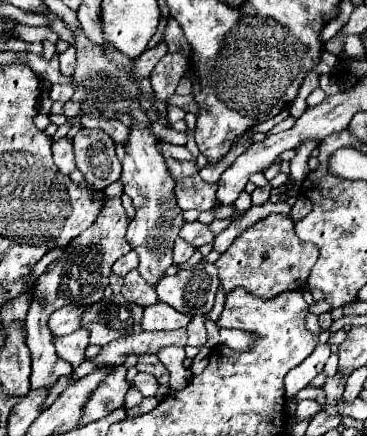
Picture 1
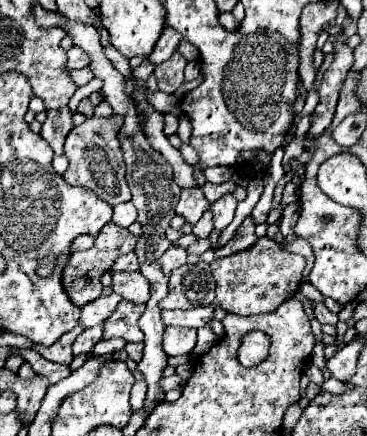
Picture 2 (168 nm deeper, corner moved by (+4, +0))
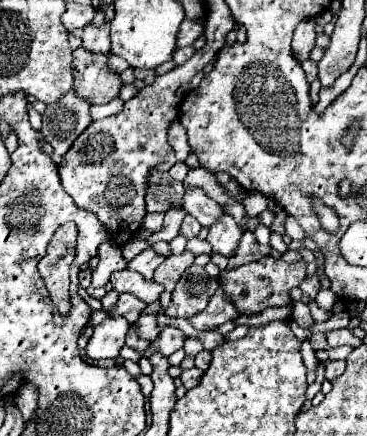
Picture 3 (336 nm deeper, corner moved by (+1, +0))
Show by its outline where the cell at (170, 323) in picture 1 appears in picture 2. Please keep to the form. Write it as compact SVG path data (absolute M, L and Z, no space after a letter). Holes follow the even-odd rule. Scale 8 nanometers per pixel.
M212 306L206 308L192 308L192 310L162 310L164 326L186 326L186 328L200 328L212 320Z

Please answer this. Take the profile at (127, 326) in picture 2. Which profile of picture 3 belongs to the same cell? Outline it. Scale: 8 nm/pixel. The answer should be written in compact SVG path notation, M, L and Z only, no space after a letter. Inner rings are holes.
M153 302L153 304L147 304L147 308L143 310L143 314L139 316L139 320L137 320L137 324L139 324L139 334L141 334L141 338L145 338L145 340L155 340L157 336L159 336L159 324L155 322L155 318L157 318L157 314L159 314L159 310L161 310L161 302Z

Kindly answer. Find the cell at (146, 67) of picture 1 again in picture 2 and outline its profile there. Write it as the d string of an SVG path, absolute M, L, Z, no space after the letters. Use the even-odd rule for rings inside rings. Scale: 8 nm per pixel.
M166 26L162 30L162 34L160 34L160 38L158 38L158 42L156 42L154 50L152 50L152 54L148 56L148 60L152 64L162 64L164 60L168 60L176 52L180 40L182 40L182 36L176 30L172 30L170 26Z

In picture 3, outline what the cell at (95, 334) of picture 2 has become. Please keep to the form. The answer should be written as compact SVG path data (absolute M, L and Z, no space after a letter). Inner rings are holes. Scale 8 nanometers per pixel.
M107 318L99 326L95 326L95 332L87 344L87 356L91 360L101 358L117 358L119 350L125 344L125 336L129 330L129 322L125 318Z

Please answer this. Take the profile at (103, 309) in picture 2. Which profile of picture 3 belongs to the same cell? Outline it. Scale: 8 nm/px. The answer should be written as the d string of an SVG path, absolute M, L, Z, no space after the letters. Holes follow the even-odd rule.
M121 294L115 310L111 312L111 316L123 316L123 318L129 320L129 324L133 324L133 322L139 318L139 314L143 312L145 306L147 306L147 304L143 304L143 302L141 302L139 298L135 298L133 294Z

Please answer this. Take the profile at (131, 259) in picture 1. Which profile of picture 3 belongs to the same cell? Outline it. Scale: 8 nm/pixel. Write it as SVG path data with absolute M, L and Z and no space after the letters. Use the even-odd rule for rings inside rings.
M149 248L149 250L143 250L139 256L135 256L135 258L129 262L127 268L137 270L139 274L143 274L143 278L149 280L149 278L153 276L153 270L155 270L163 260L165 260L163 254L157 254L153 248Z

